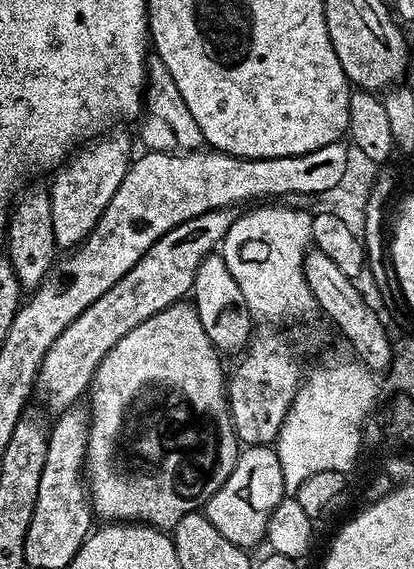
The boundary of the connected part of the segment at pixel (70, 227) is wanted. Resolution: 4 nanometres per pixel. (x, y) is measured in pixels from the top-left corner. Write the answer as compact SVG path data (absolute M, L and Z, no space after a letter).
M120 131L116 137L106 136L97 136L87 145L77 148L53 174L55 177L49 184L54 239L61 250L68 251L79 246L91 233L132 162L129 135Z

